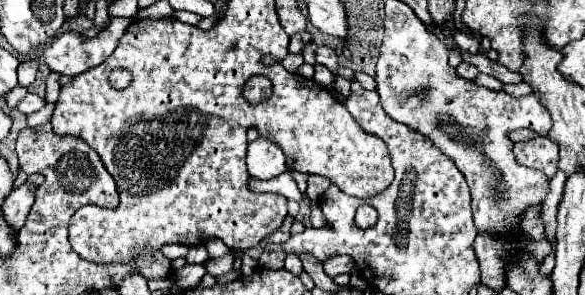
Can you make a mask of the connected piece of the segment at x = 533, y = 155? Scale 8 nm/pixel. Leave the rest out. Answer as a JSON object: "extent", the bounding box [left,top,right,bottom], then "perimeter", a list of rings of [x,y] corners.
{"extent":[515,137,559,179],"perimeter":[[[537,137],[525,143],[515,143],[515,157],[519,163],[541,169],[549,179],[557,171],[557,161],[559,161],[559,147],[549,141],[549,137]]]}

